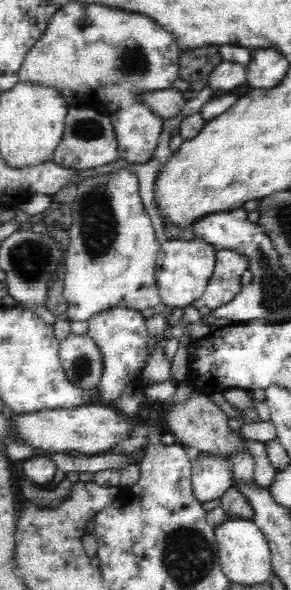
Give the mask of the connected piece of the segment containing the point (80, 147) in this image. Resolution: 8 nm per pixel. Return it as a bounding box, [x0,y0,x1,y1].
[53,106,118,169]

